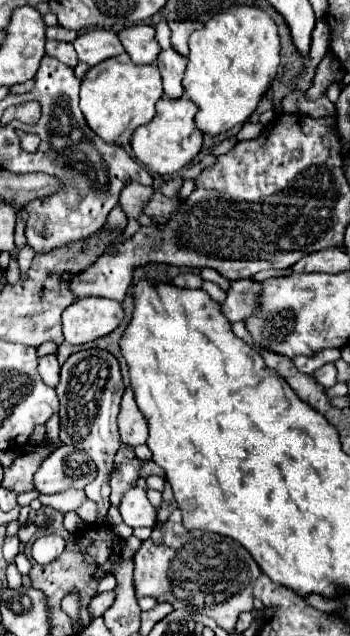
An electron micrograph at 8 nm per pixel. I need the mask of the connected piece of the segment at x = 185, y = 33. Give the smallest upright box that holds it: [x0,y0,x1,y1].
[169,22,201,56]

